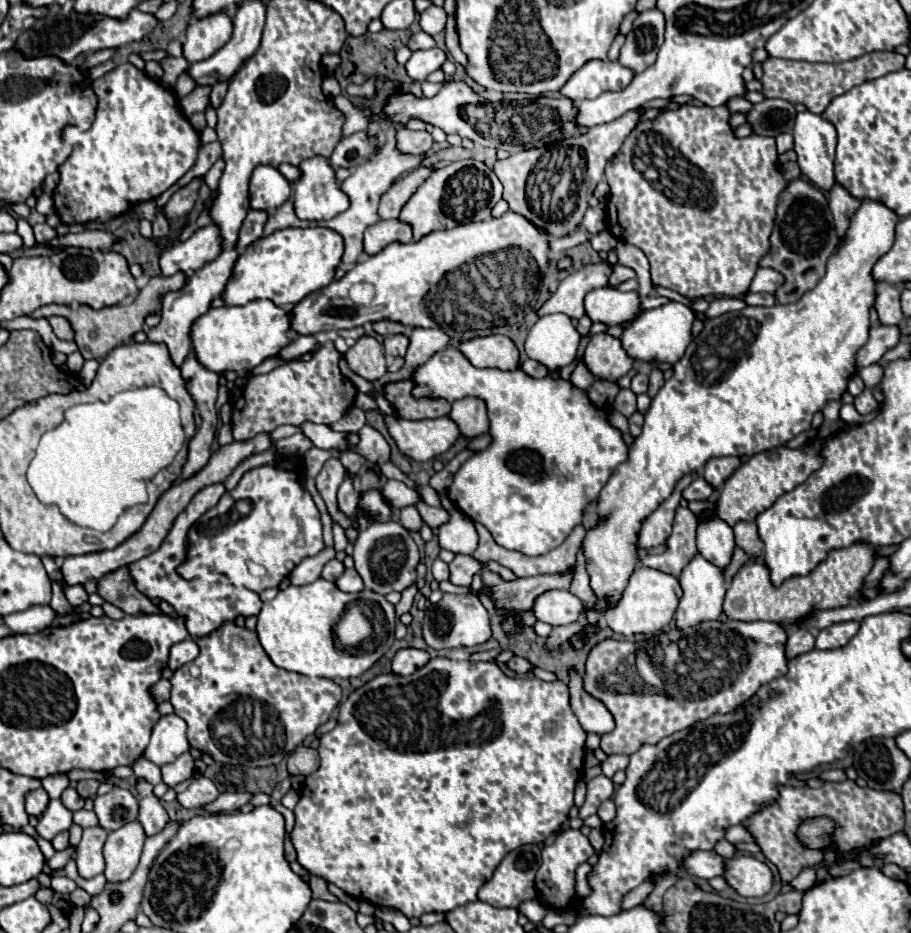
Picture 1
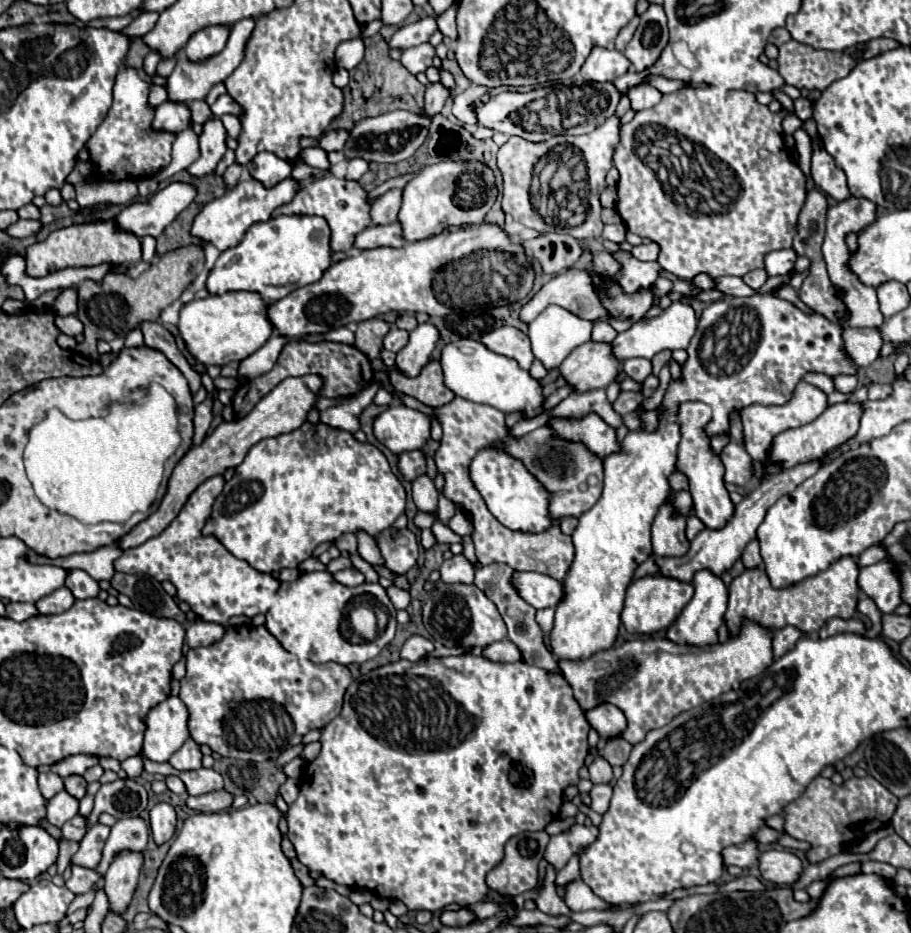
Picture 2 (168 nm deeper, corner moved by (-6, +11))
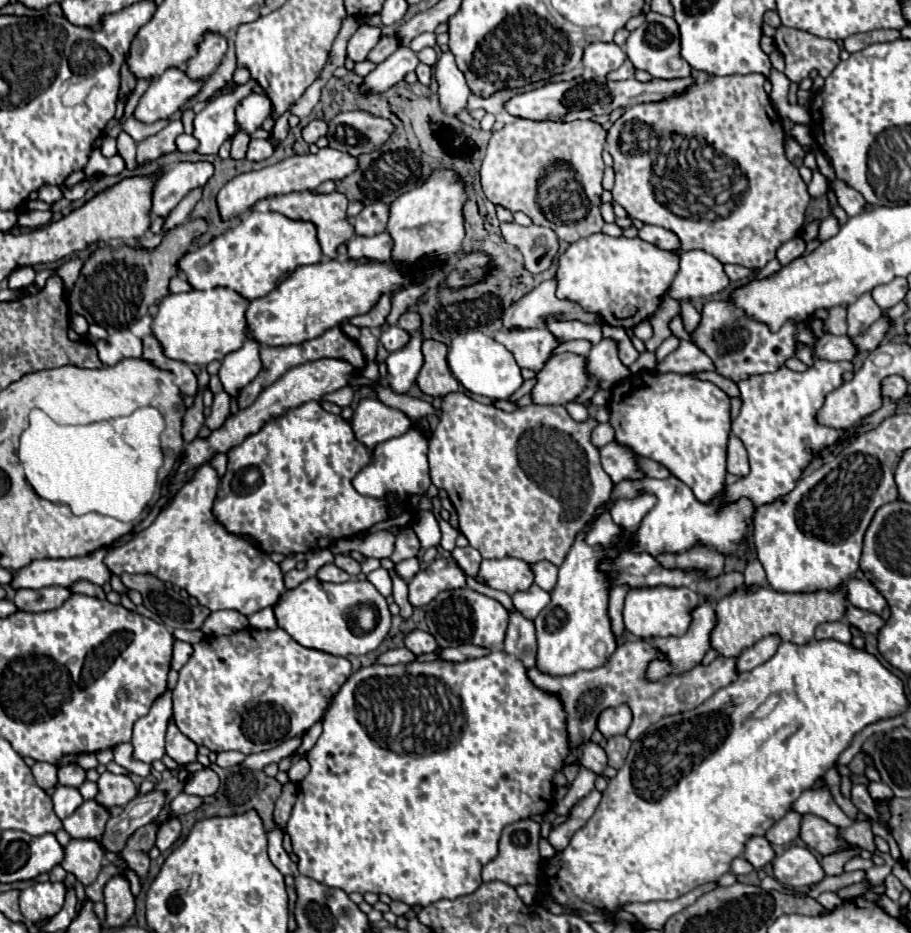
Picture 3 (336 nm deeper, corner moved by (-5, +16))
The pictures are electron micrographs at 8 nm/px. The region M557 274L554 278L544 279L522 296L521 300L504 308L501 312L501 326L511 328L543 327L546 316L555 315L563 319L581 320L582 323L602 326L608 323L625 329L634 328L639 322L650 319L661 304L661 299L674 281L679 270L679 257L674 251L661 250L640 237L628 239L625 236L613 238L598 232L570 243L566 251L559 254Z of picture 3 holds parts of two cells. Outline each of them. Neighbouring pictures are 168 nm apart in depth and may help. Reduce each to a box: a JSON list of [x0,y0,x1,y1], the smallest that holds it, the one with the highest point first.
[[556,232,679,329],[501,278,603,328]]

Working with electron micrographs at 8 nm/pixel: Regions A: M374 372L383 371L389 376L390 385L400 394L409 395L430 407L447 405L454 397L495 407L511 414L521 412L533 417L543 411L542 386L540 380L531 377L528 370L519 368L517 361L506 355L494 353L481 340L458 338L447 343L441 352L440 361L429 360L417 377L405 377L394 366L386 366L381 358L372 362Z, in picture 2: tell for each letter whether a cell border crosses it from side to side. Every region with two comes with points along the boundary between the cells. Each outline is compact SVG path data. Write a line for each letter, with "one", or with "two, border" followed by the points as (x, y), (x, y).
A: two, border (440, 361), (444, 384), (455, 396)

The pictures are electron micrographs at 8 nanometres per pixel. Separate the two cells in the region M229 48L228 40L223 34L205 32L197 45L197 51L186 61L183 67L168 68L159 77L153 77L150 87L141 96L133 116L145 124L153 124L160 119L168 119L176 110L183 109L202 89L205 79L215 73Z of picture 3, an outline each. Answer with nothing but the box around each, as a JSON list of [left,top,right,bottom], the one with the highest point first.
[[186,32,228,81],[133,66,203,124]]

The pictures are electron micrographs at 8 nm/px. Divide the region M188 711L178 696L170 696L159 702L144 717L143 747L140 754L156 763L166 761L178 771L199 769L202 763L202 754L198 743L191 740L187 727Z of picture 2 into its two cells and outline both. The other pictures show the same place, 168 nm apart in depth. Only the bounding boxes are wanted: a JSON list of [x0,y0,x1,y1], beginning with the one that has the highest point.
[[140,696,190,763],[169,738,202,771]]

